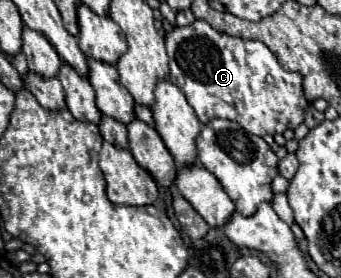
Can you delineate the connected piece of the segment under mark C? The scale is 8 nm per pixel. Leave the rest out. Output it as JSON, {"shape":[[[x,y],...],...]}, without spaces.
{"shape":[[[196,20],[190,26],[174,28],[166,34],[166,52],[170,58],[170,82],[176,84],[188,104],[194,108],[198,120],[202,124],[210,122],[212,118],[226,118],[238,122],[244,130],[264,136],[264,134],[282,134],[286,128],[296,128],[304,122],[304,114],[310,108],[304,90],[302,90],[302,74],[286,72],[276,54],[260,40],[242,40],[228,36],[224,32],[214,30],[208,22]]]}

